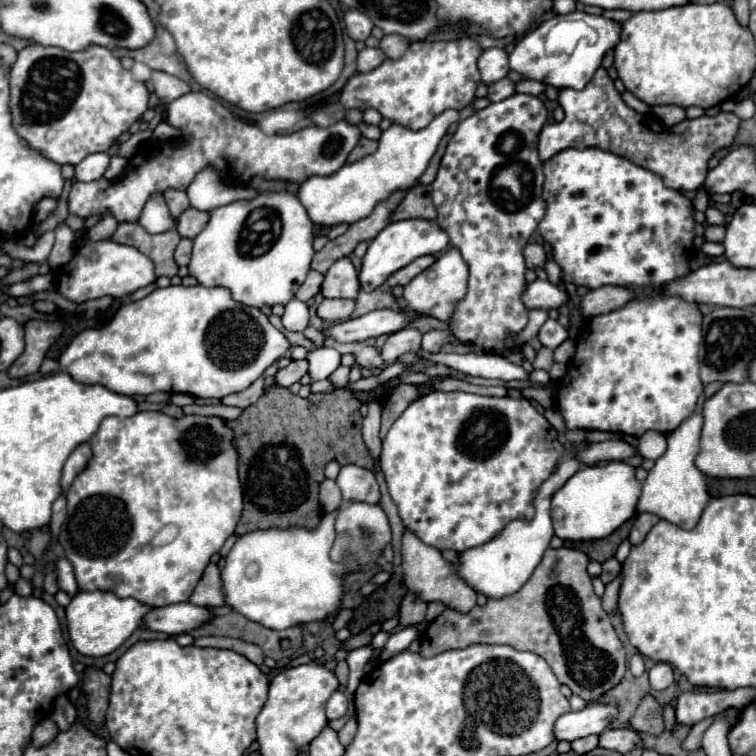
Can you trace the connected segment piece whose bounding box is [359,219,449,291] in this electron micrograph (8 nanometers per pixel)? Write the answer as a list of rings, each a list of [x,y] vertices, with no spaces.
[[[407,219],[407,221],[397,221],[389,223],[369,245],[363,265],[359,271],[359,285],[363,291],[375,291],[381,287],[395,271],[403,269],[411,261],[415,261],[421,255],[439,255],[445,247],[449,245],[447,233],[439,229],[435,221],[423,221],[423,219]]]

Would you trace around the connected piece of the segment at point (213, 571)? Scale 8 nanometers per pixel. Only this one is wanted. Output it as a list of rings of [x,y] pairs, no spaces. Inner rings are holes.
[[[209,563],[205,567],[205,573],[201,581],[197,583],[191,599],[193,605],[205,605],[205,607],[221,607],[223,605],[223,589],[219,579],[219,567],[215,563]]]

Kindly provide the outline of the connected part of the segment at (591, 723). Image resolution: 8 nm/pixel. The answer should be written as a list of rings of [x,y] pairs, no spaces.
[[[587,703],[585,709],[559,717],[555,723],[555,739],[575,741],[587,735],[601,735],[617,719],[617,713],[619,709],[613,703]]]

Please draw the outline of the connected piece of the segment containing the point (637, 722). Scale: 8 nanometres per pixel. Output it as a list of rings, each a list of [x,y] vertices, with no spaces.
[[[645,695],[639,703],[639,707],[635,709],[633,717],[631,717],[631,727],[639,733],[651,733],[651,735],[659,735],[663,731],[663,705],[657,703],[657,699],[653,695]]]

